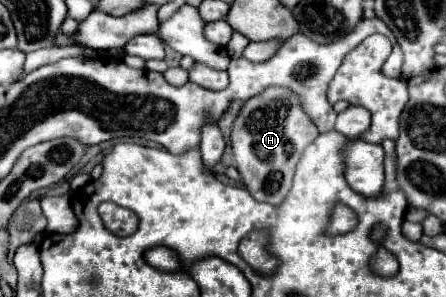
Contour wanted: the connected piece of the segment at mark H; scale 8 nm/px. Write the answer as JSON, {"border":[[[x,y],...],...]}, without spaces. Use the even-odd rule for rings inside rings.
{"border":[[[271,86],[259,96],[245,100],[231,130],[231,150],[247,190],[259,202],[279,204],[291,190],[295,166],[303,150],[317,138],[317,128],[303,112],[299,96],[287,88]]]}

